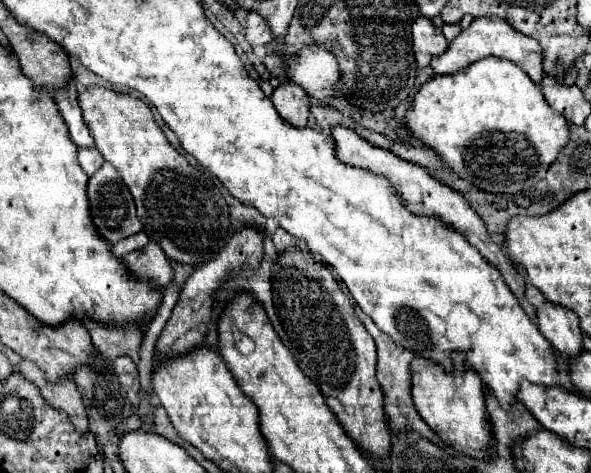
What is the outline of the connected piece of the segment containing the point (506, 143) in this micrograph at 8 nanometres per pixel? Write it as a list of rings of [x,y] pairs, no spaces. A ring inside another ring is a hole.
[[[493,56],[481,58],[469,68],[461,68],[461,72],[433,76],[415,94],[411,110],[413,112],[407,110],[405,116],[407,128],[423,144],[433,148],[457,176],[491,194],[517,194],[537,184],[545,178],[549,164],[553,164],[571,136],[565,116],[545,104],[541,88],[517,64]]]

